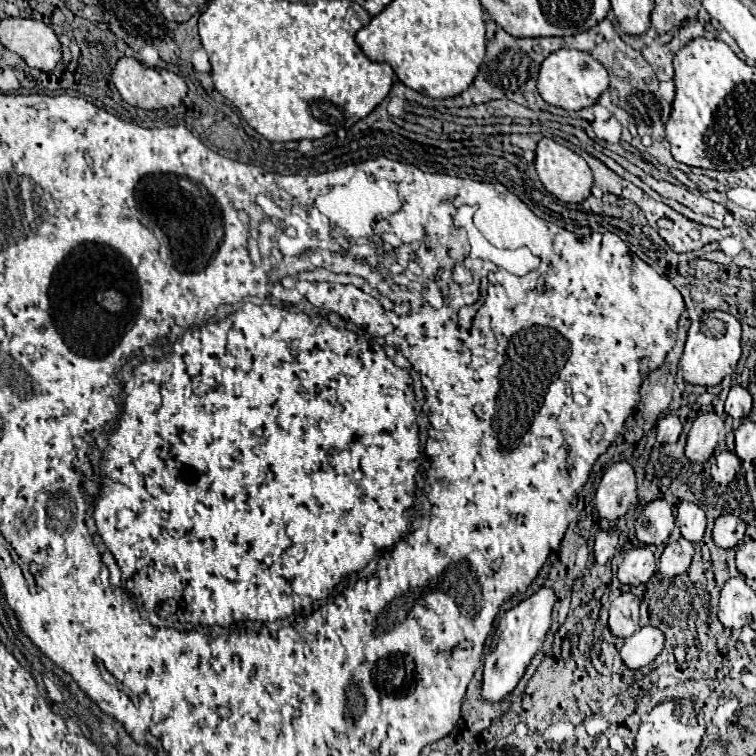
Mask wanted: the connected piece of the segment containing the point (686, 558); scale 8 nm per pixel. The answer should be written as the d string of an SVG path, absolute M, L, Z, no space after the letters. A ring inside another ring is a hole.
M679 538L675 542L669 542L659 558L659 570L663 572L663 576L671 578L677 574L683 574L693 558L693 544L687 542L685 538Z

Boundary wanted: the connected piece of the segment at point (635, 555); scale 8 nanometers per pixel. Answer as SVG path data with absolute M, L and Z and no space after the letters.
M637 546L625 552L623 564L619 566L619 580L629 586L639 586L649 582L649 578L655 574L657 564L651 548Z

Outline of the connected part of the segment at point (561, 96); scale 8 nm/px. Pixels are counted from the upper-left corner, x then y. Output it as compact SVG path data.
M561 48L543 60L541 70L539 70L537 90L541 98L565 110L583 110L597 104L597 100L607 88L609 88L609 74L605 66L599 60L595 60L591 54L581 52L581 50Z

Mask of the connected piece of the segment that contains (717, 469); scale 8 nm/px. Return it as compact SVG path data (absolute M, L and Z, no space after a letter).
M721 452L715 458L711 458L711 476L719 484L729 484L739 472L739 468L741 462L733 452Z

